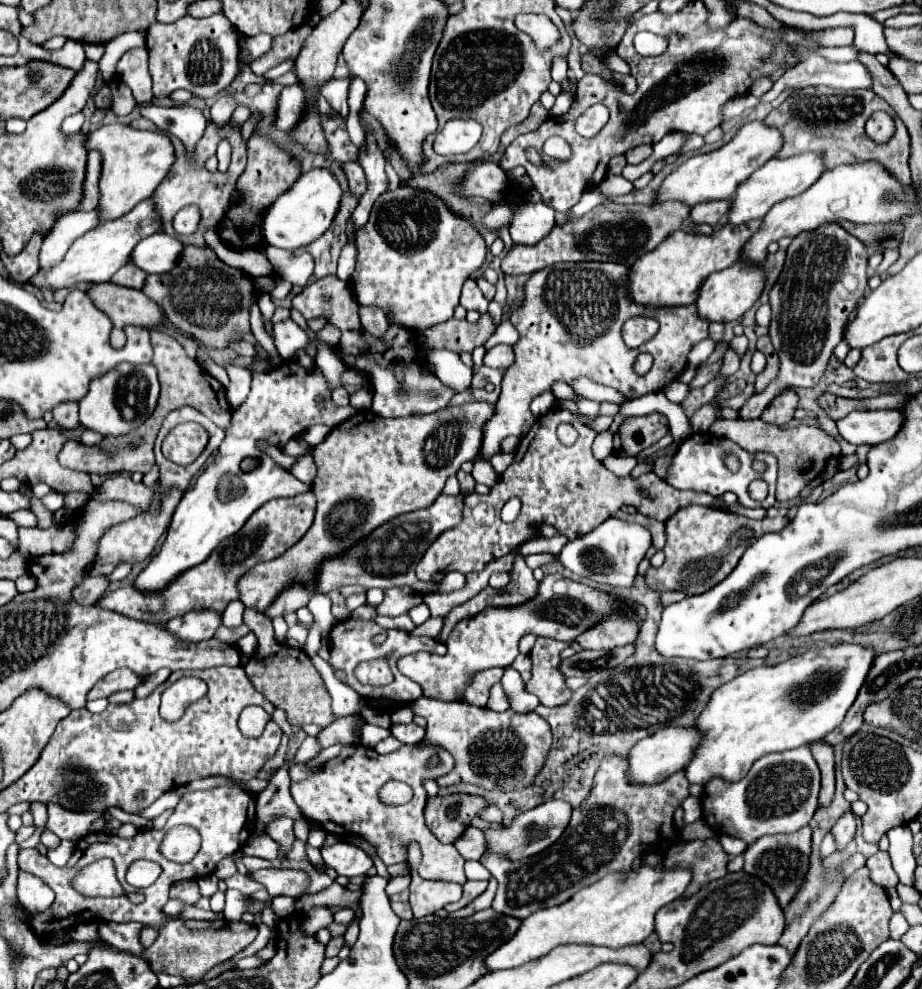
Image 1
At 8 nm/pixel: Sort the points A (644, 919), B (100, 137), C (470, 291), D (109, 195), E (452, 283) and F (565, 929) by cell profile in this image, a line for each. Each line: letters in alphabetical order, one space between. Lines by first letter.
A F
B D
C
E

